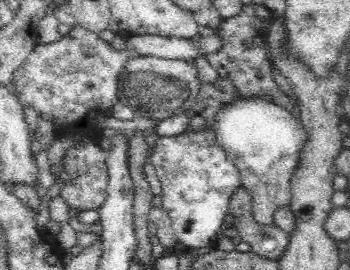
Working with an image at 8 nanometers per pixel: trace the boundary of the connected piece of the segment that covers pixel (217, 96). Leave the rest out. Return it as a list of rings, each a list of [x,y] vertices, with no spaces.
[[[218,77],[215,83],[201,83],[193,107],[185,111],[189,125],[183,133],[211,130],[215,113],[237,99],[236,89],[229,78]]]

